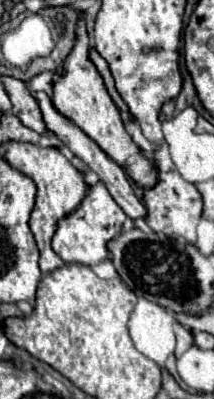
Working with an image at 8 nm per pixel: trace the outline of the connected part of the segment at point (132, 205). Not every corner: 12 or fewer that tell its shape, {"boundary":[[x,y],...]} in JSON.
{"boundary":[[29,89],[45,127],[95,171],[131,219],[145,207],[123,171],[91,137]]}

